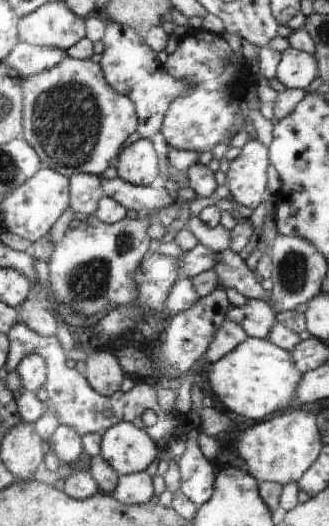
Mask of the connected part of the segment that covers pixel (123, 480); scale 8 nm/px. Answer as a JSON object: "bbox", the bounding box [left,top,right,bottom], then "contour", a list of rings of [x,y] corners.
{"bbox":[111,472,154,505],"contour":[[[147,472],[119,475],[117,490],[111,495],[124,505],[149,503],[154,495],[152,476]]]}

